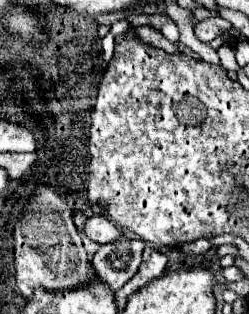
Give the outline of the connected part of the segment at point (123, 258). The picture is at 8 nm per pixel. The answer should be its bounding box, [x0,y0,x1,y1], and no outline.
[91,239,145,291]

